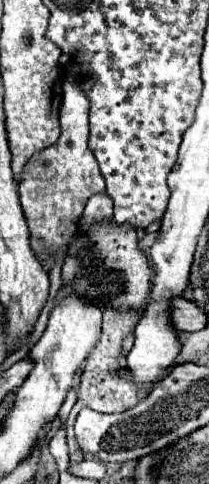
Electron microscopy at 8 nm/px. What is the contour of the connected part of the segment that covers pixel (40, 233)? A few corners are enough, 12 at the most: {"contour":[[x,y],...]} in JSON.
{"contour":[[63,83],[57,145],[19,185],[35,253],[65,251],[87,199],[105,191],[89,101]]}

